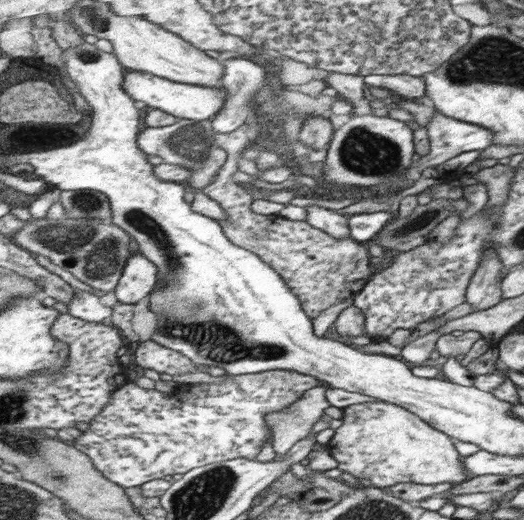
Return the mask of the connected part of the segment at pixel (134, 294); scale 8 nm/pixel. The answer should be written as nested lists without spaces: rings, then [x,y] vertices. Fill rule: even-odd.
[[[140,250],[132,253],[127,261],[115,294],[119,302],[135,305],[156,288],[158,268]]]

